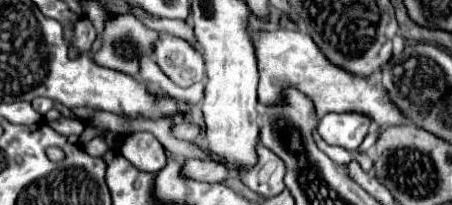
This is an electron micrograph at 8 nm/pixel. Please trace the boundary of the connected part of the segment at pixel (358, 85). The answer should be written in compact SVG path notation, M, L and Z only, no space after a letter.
M279 29L275 33L259 31L253 35L253 39L255 39L255 53L261 75L259 101L263 105L277 103L285 87L295 87L313 99L317 117L325 117L327 113L355 111L367 115L379 127L407 123L407 117L403 117L403 113L399 113L399 109L391 105L385 89L371 83L369 77L355 77L353 73L347 73L345 69L331 65L331 61L327 61L327 57L321 53L321 49L315 45L315 41L309 35L301 31Z

